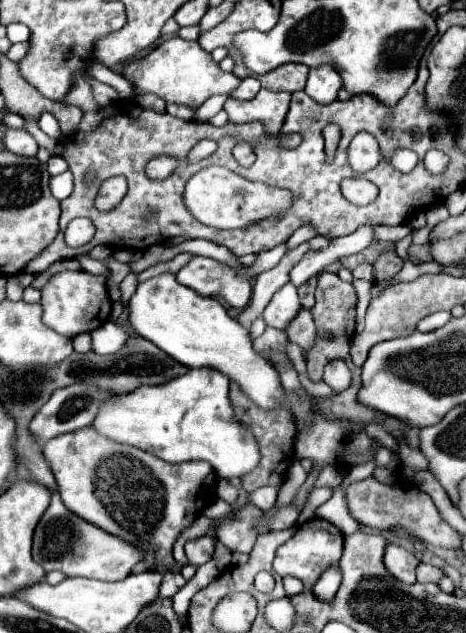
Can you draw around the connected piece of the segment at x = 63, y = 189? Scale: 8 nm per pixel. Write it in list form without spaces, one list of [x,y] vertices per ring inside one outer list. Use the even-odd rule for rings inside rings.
[[[63,172],[59,176],[53,176],[49,180],[49,188],[51,188],[51,194],[57,198],[57,200],[63,200],[65,196],[69,196],[73,192],[73,176],[71,172]]]

